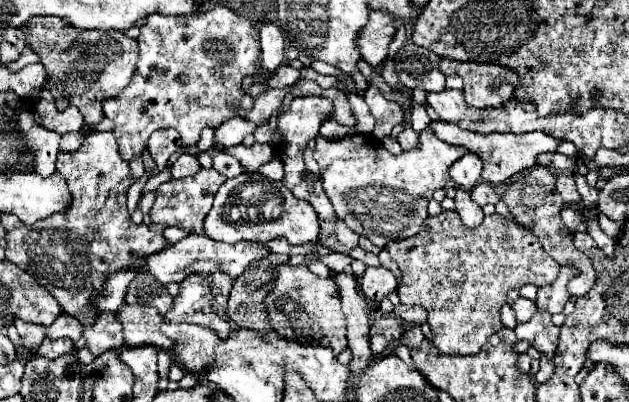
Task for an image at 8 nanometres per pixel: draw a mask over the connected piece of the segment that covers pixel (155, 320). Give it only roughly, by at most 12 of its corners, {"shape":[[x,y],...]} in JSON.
{"shape":[[122,305],[128,347],[172,349],[160,325],[164,317],[148,305]]}

